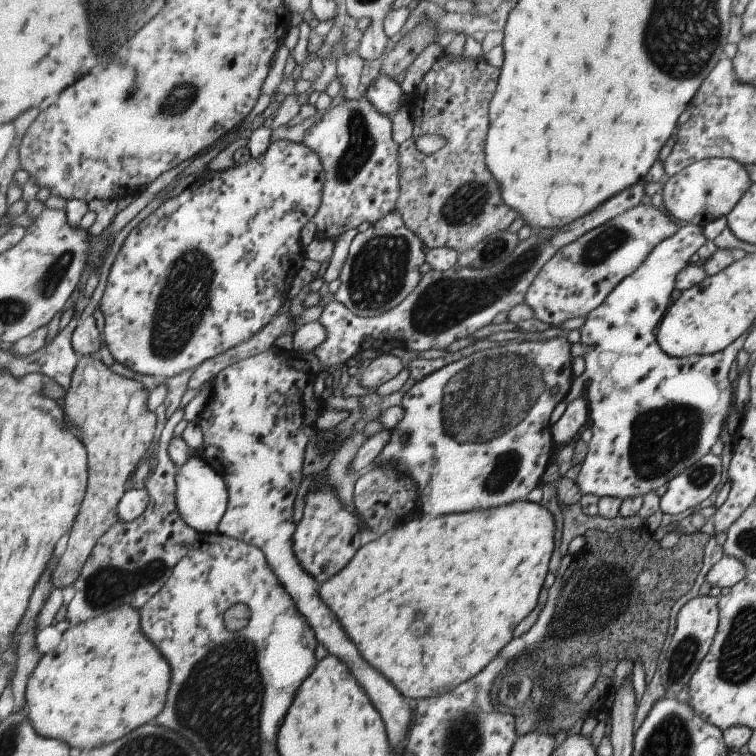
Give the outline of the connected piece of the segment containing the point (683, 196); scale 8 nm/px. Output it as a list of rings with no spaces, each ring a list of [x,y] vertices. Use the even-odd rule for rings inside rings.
[[[727,158],[691,163],[673,177],[665,177],[663,182],[663,203],[669,215],[702,227],[717,218],[725,217],[753,183],[743,164]]]

